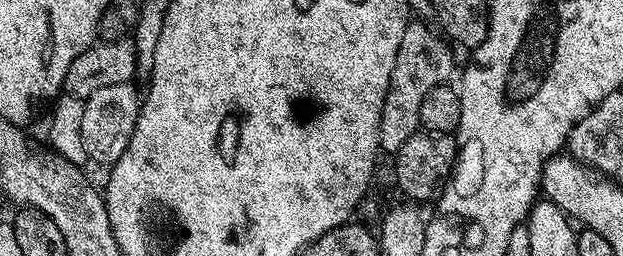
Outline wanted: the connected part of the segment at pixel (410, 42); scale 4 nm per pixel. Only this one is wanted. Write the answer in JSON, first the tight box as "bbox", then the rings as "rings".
{"bbox":[378,21,456,153],"rings":[[[415,21],[407,22],[406,28],[404,29],[404,37],[400,37],[400,53],[396,53],[396,65],[392,69],[392,81],[388,85],[388,93],[384,97],[384,109],[382,110],[382,116],[380,117],[380,129],[378,130],[378,146],[383,152],[390,151],[389,153],[396,153],[404,145],[404,141],[408,141],[408,137],[419,134],[422,122],[420,121],[420,105],[424,101],[424,97],[428,97],[428,89],[433,87],[441,87],[451,82],[450,78],[455,78],[456,67],[454,71],[454,55],[451,44],[447,42],[445,38],[433,26],[429,27],[426,23],[414,23]]]}

